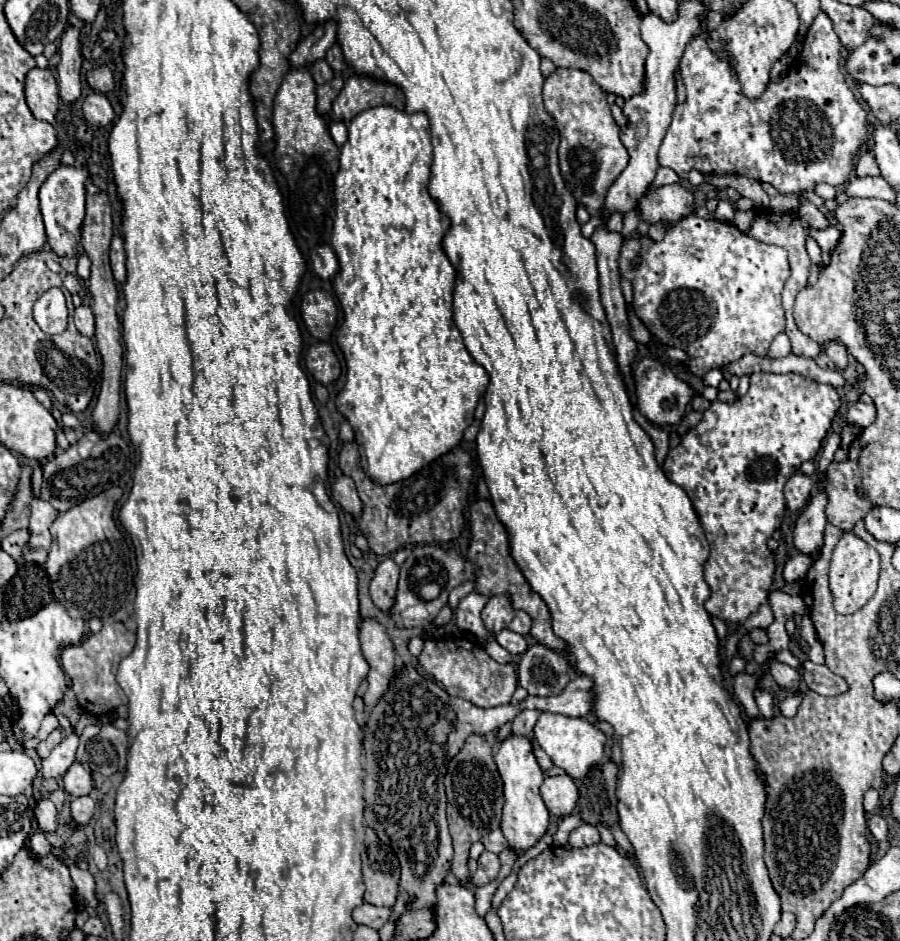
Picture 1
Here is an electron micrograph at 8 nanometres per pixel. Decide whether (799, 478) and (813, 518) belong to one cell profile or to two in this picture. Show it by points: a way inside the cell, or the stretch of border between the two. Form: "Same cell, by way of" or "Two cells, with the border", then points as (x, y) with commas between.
Two cells, with the border (797, 514), (799, 512), (802, 512), (807, 507), (807, 504), (810, 502), (816, 486)

